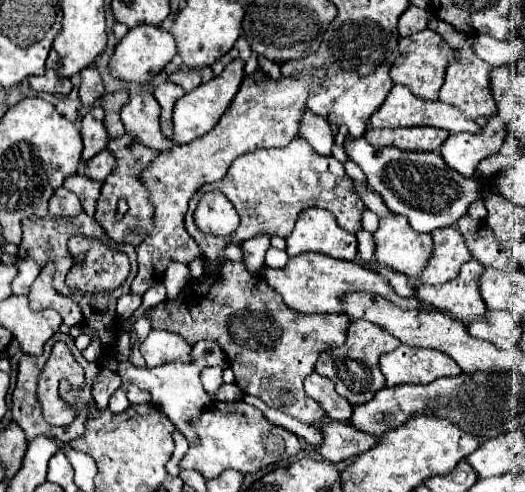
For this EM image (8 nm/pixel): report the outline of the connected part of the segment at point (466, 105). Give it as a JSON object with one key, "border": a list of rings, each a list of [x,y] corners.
{"border":[[[432,17],[428,21],[428,29],[434,29],[436,33],[442,35],[442,39],[454,49],[454,61],[448,65],[446,69],[446,79],[444,79],[444,85],[440,89],[440,101],[444,103],[450,103],[450,105],[456,105],[466,117],[470,119],[476,119],[480,115],[494,115],[496,113],[496,101],[492,97],[492,89],[490,89],[490,69],[492,65],[482,61],[480,57],[476,57],[474,49],[472,49],[472,37],[462,33],[462,31],[456,31],[452,25],[446,25],[444,21]]]}

